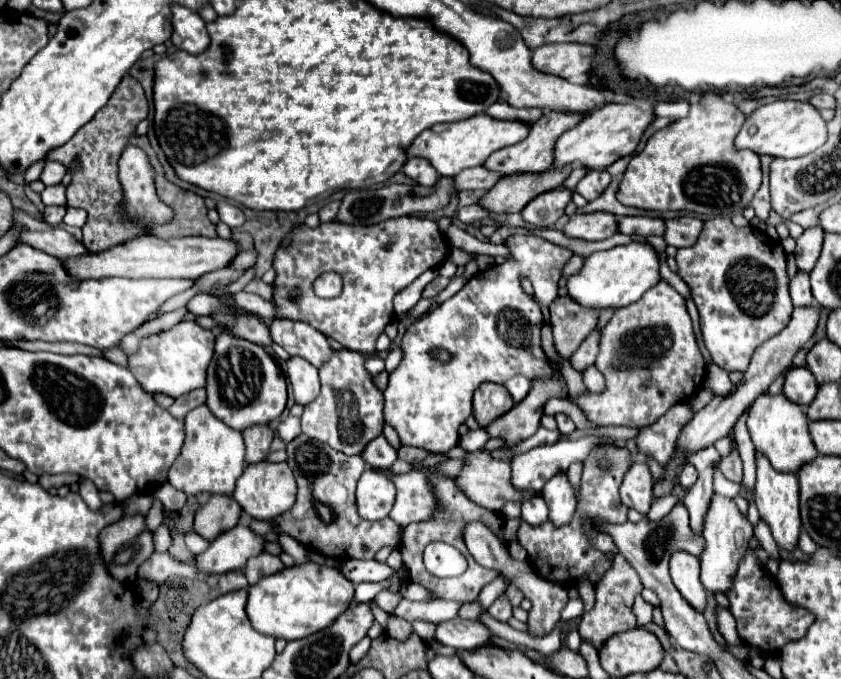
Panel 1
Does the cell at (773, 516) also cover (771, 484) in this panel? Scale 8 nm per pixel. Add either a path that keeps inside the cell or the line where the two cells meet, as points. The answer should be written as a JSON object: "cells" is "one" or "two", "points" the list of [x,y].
{"cells":"one","points":[[767,500]]}

